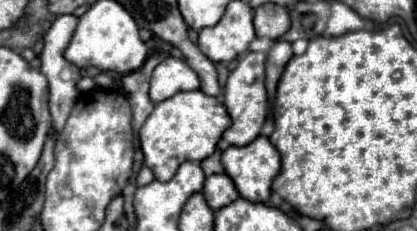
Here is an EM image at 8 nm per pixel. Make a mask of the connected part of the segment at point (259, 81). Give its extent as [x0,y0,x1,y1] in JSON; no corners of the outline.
[223,52,271,146]

